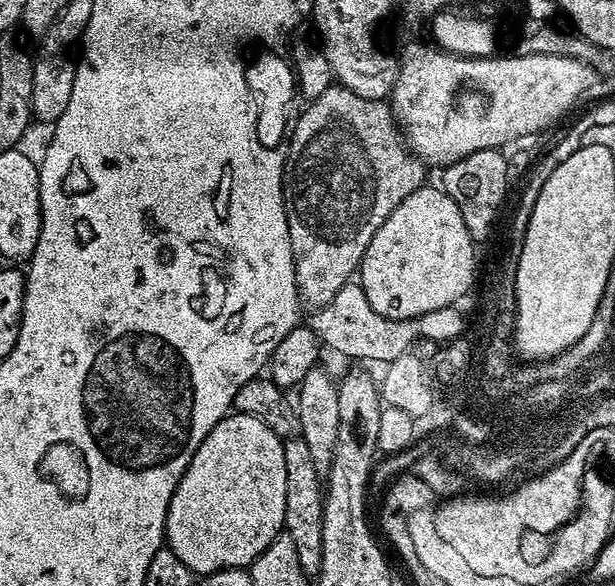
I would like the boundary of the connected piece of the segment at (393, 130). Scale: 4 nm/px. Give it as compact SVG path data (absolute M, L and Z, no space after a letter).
M332 85L325 89L325 93L321 93L306 105L308 107L304 111L302 108L298 112L295 129L289 136L287 165L283 168L283 200L287 210L287 241L293 245L293 261L295 262L299 298L306 306L308 303L311 309L318 309L329 306L333 297L337 297L337 293L341 293L341 289L352 282L353 276L359 270L359 263L363 260L365 249L369 249L369 241L373 241L373 233L377 233L377 229L381 229L381 225L385 225L385 217L389 217L389 213L393 213L393 209L397 209L397 205L401 205L401 201L405 201L405 197L409 197L409 193L424 186L426 179L423 178L426 177L428 168L423 160L408 147L390 102L369 97L357 97L357 93L353 93L349 89Z

